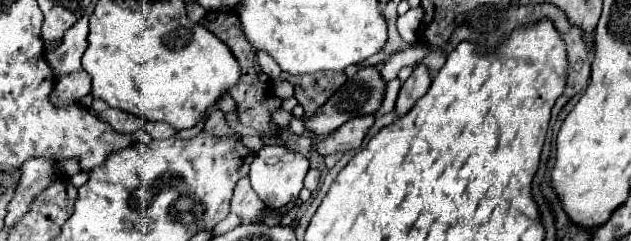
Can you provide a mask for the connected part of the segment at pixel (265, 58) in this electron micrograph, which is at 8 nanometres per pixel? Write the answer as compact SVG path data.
M257 53L257 55L259 55L259 63L261 63L263 71L265 71L271 79L277 79L277 77L281 75L281 67L279 67L273 59L269 59L269 55L265 55L265 53Z

